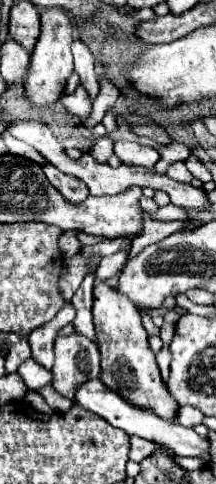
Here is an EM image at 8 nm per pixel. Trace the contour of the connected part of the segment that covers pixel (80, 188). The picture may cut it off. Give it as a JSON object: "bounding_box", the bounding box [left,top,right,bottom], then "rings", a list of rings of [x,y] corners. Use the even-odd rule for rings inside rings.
{"bounding_box":[44,165,88,205],"rings":[[[46,165],[44,173],[46,173],[48,181],[52,183],[52,187],[56,187],[68,203],[76,205],[76,203],[80,203],[80,201],[84,201],[88,197],[88,187],[86,187],[86,183],[82,179],[66,175],[62,171],[56,171],[54,165]]]}

